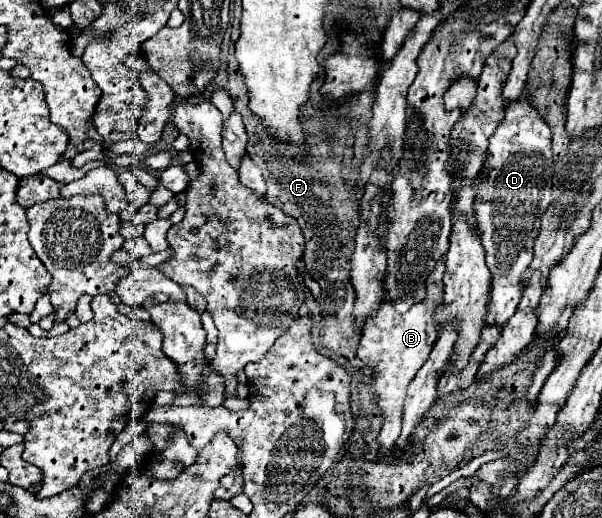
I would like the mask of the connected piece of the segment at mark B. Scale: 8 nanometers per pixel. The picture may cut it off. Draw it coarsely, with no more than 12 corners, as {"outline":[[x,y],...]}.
{"outline":[[445,260],[405,314],[385,294],[365,320],[357,354],[391,450],[407,388],[435,346]]}

